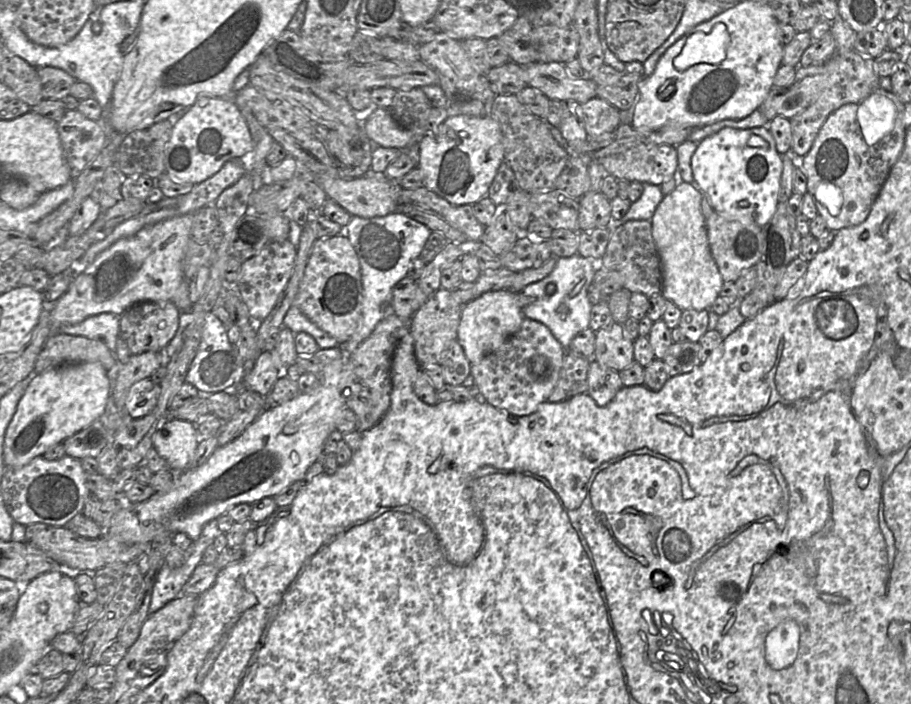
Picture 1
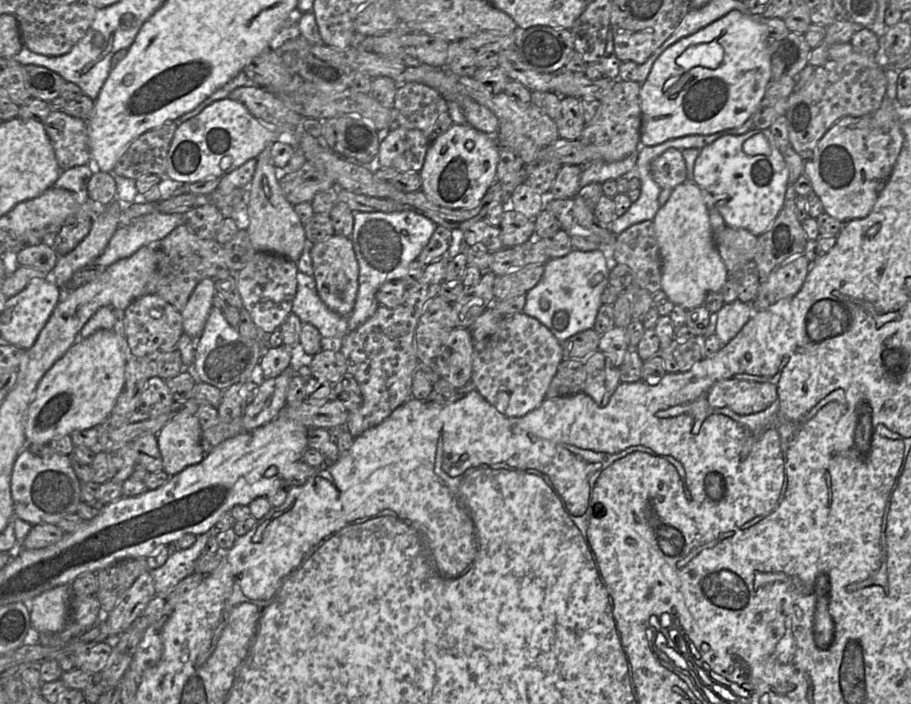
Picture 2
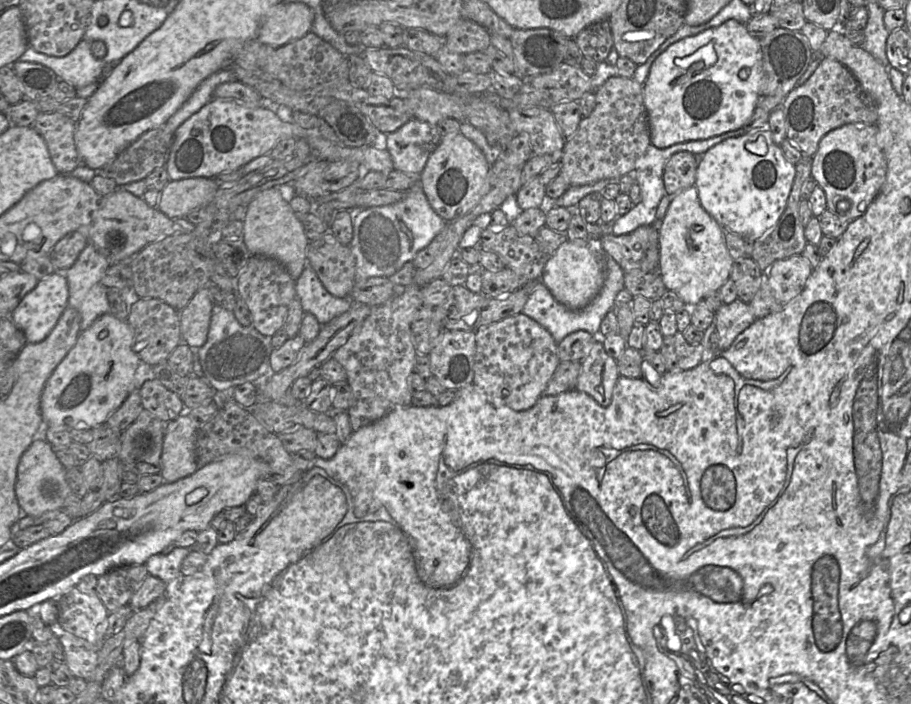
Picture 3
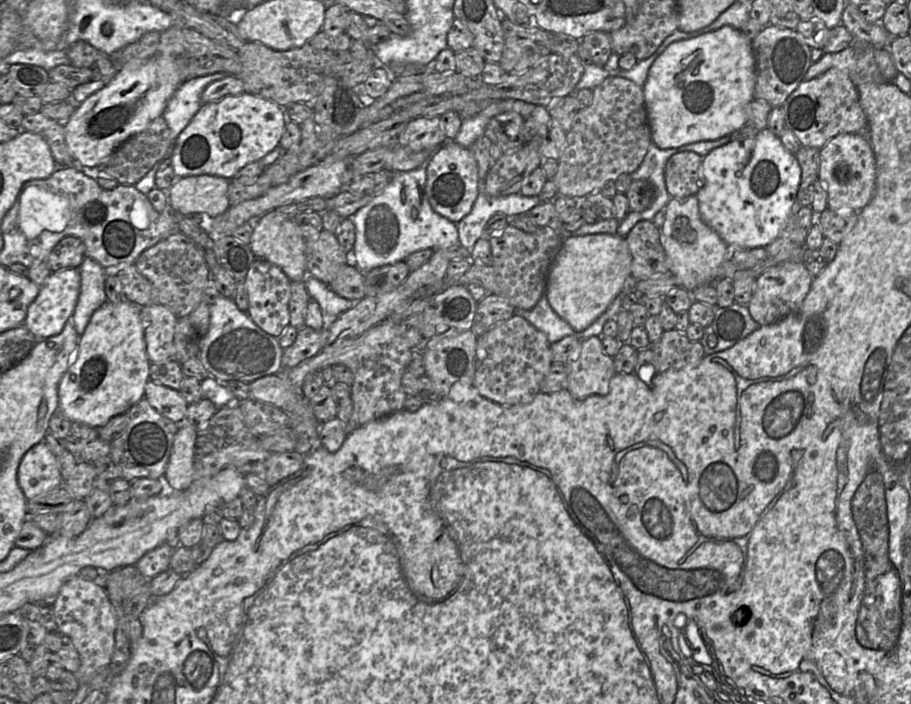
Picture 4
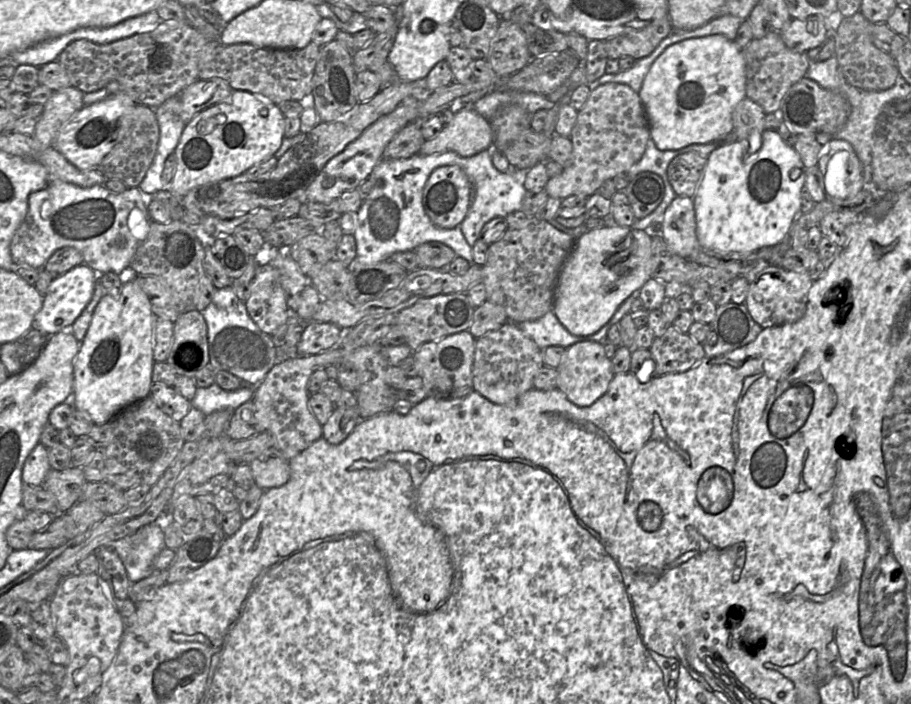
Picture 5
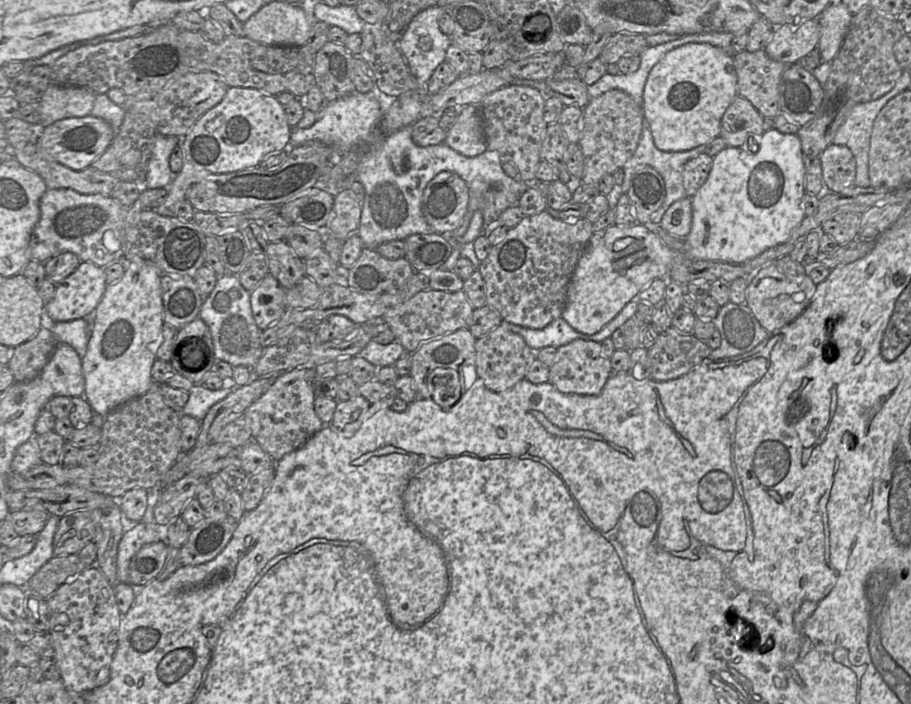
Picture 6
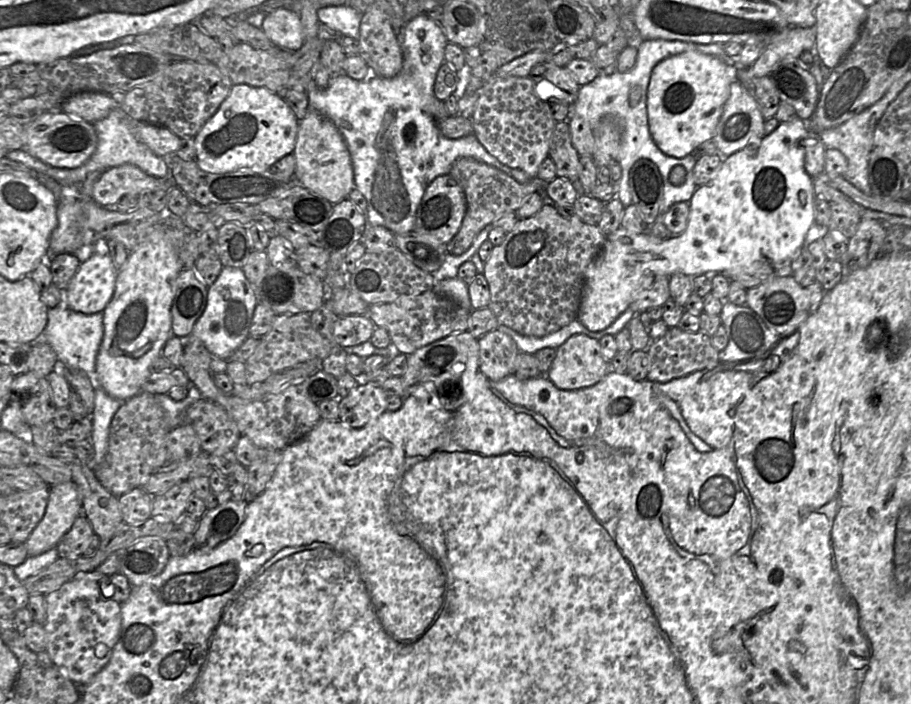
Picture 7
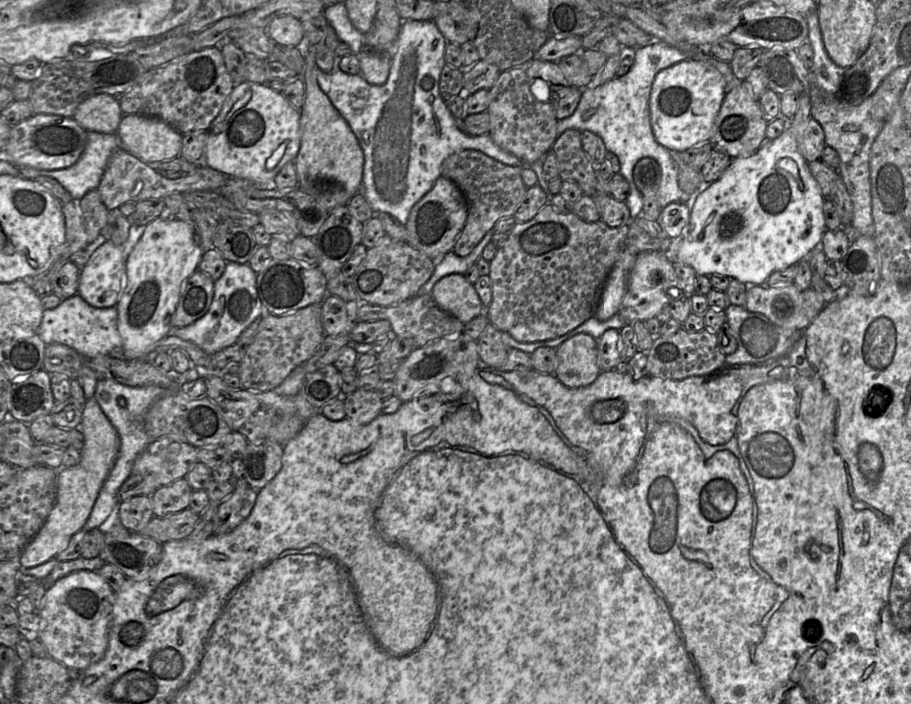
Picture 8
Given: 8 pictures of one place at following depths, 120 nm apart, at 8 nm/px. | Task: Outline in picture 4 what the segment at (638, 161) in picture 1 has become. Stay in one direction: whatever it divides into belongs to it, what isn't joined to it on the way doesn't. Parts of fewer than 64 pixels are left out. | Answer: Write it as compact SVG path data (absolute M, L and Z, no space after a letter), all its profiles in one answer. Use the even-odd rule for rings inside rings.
M693 151L673 154L665 165L665 185L671 198L695 195L701 187L703 157Z

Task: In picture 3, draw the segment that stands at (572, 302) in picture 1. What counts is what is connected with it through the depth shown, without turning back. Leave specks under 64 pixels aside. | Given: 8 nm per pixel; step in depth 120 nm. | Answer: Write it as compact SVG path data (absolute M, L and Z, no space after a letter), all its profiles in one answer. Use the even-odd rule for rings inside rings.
M603 254L605 258L605 281L600 292L596 297L583 309L571 310L559 303L551 294L549 289L538 281L535 290L529 295L522 313L538 322L541 326L549 331L556 343L561 342L567 335L583 330L597 338L600 336L600 325L605 315L614 309L615 297L618 292L624 289L624 270L609 255Z

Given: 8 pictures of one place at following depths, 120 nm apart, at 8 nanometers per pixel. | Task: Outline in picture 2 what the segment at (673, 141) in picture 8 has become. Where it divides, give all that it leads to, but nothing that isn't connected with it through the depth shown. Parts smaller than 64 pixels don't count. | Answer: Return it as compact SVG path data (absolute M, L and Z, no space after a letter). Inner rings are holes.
M732 10L666 48L641 84L641 146L655 146L687 135L709 135L738 128L756 111L771 82L770 39L760 16Z

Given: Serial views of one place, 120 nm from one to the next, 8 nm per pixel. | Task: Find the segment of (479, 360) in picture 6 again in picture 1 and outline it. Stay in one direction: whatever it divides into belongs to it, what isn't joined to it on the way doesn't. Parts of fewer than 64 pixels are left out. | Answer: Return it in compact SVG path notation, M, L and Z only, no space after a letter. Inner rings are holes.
M524 318L520 329L497 350L484 356L478 363L471 364L471 375L483 401L514 416L527 416L537 410L555 388L566 349L553 336L550 329L541 322Z

